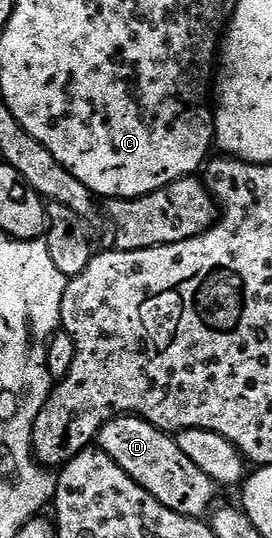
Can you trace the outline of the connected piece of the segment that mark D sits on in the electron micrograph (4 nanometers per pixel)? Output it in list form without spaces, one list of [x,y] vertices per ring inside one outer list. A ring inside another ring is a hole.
[[[130,415],[110,419],[99,431],[97,446],[113,462],[121,465],[121,469],[125,469],[125,473],[129,473],[129,477],[141,485],[141,489],[157,497],[157,501],[173,509],[173,513],[181,513],[190,519],[203,519],[216,506],[216,483],[201,473],[201,469],[197,469],[197,465],[193,465],[185,453],[181,453],[168,432],[159,430],[151,423]]]

